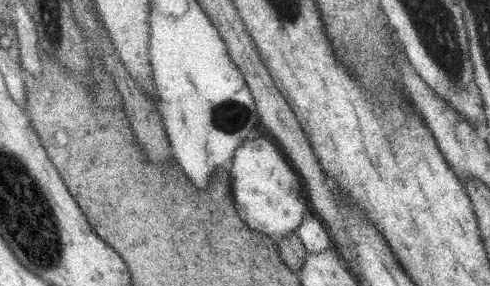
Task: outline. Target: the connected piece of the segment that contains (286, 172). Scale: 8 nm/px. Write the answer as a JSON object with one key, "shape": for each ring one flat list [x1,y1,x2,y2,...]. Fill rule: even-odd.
{"shape":[[254,134,235,150,232,164,231,188,240,218,252,230,262,232,274,242,295,232,308,211,308,192,276,141]]}

